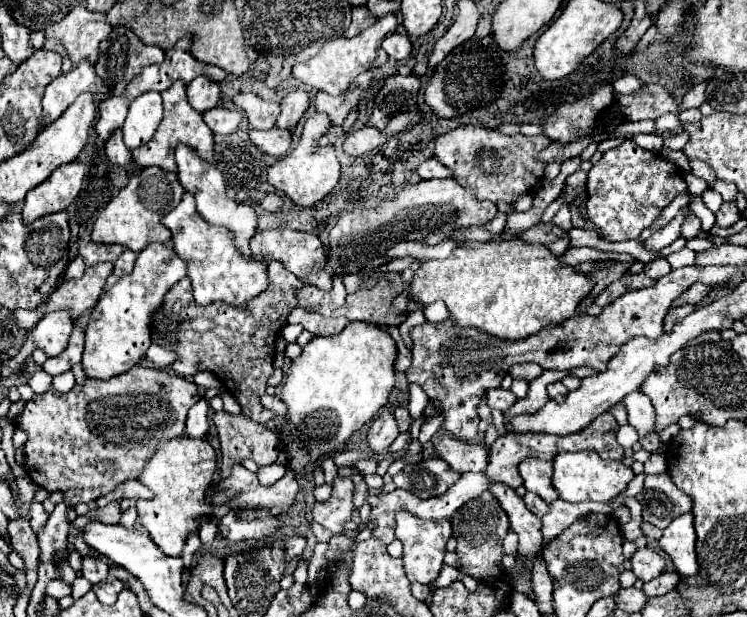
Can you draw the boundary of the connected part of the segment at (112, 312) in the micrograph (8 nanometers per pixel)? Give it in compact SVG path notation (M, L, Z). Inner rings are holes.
M149 245L137 255L133 273L119 279L97 303L91 313L91 319L85 327L85 353L83 353L83 371L89 379L111 379L115 375L127 373L139 359L145 357L145 351L151 345L151 313L161 307L167 291L183 279L187 267L173 253L171 245Z

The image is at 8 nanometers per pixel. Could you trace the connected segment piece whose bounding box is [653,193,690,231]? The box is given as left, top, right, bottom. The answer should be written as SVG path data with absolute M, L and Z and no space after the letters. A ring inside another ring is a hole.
M688 193L678 195L662 212L661 215L654 221L656 231L662 229L671 219L673 219L680 209L689 204L690 197Z

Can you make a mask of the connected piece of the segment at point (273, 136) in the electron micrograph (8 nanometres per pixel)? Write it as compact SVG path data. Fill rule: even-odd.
M267 129L267 131L249 131L249 139L267 155L281 157L291 145L291 131L287 129Z

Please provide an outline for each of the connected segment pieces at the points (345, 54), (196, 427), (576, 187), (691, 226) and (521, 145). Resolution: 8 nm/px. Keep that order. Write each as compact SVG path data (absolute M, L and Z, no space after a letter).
M385 15L385 17L377 19L375 25L371 25L369 29L365 29L363 33L359 33L359 35L351 37L351 39L337 37L337 39L329 41L327 45L323 45L323 49L313 59L309 59L305 63L295 63L293 65L293 77L299 79L305 85L315 87L317 91L325 91L329 95L339 95L339 93L343 93L349 87L349 83L359 73L363 73L363 71L373 67L373 63L377 59L377 51L381 47L381 41L387 35L395 33L395 29L397 29L395 15Z
M203 399L201 403L195 403L191 409L189 409L189 415L187 415L187 429L185 429L185 435L191 438L203 437L209 429L209 423L207 423L207 411L211 409L209 401Z
M579 169L579 171L575 171L573 175L569 175L567 181L565 181L565 189L563 189L559 197L547 207L540 222L544 224L549 223L563 205L569 205L574 201L582 192L585 183L587 183L587 173L585 173L585 171Z
M688 217L683 225L681 226L681 235L686 239L690 240L697 236L699 230L701 228L701 223L699 218L697 217Z
M457 127L445 135L441 135L435 141L435 157L447 165L455 179L463 187L471 187L477 191L477 197L489 199L493 203L507 201L513 203L515 197L529 193L541 179L545 165L535 161L533 155L545 149L551 143L551 139L537 135L537 137L525 137L525 135L501 135L495 129L485 127Z

